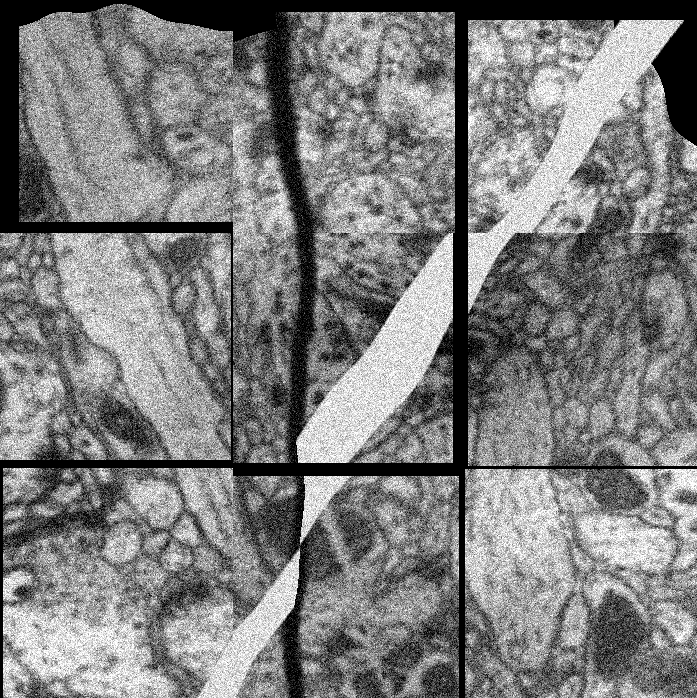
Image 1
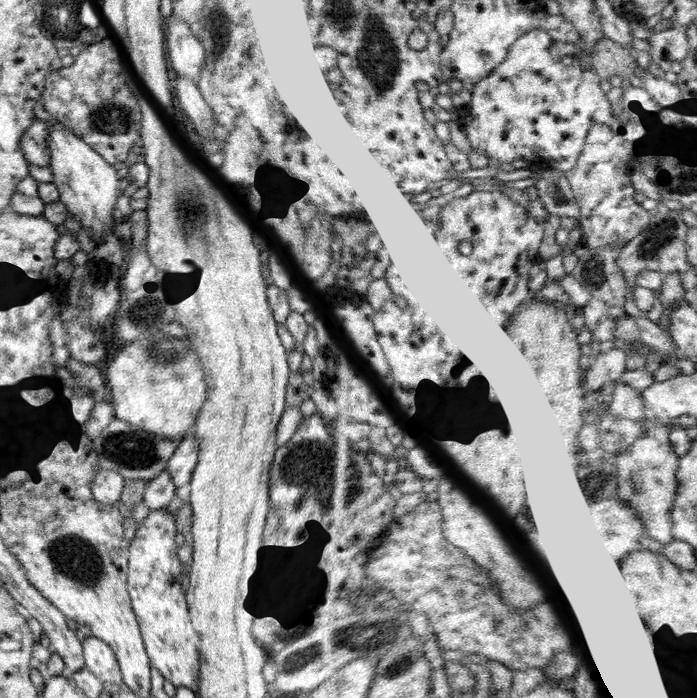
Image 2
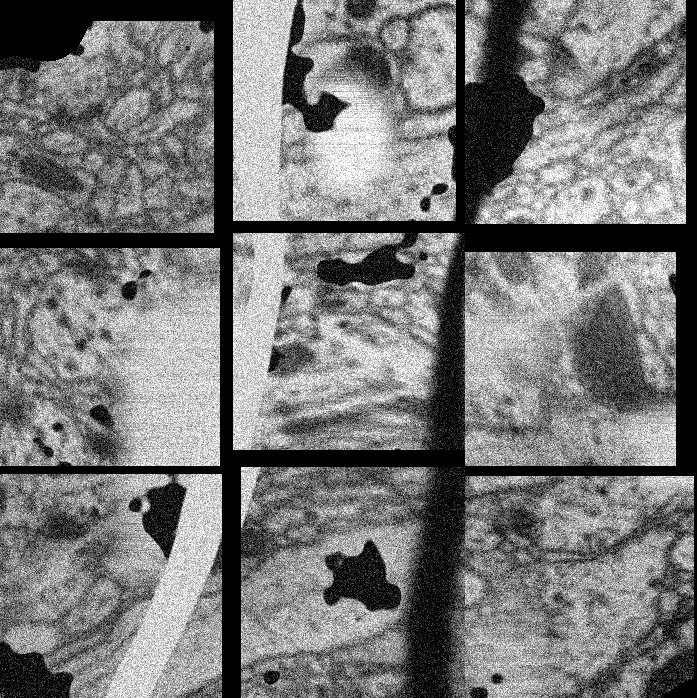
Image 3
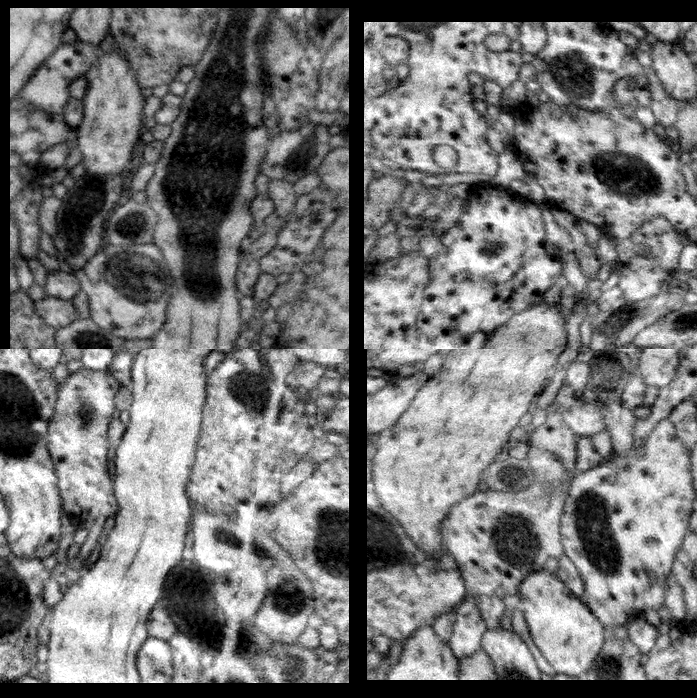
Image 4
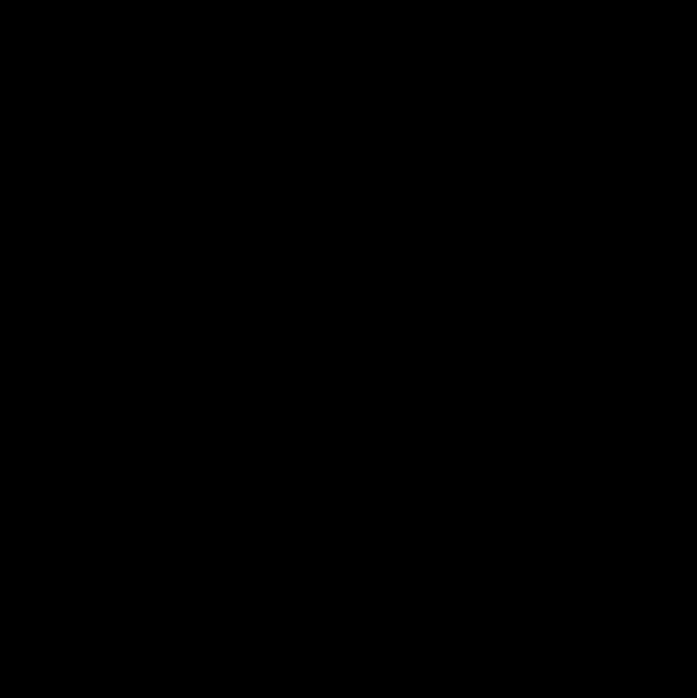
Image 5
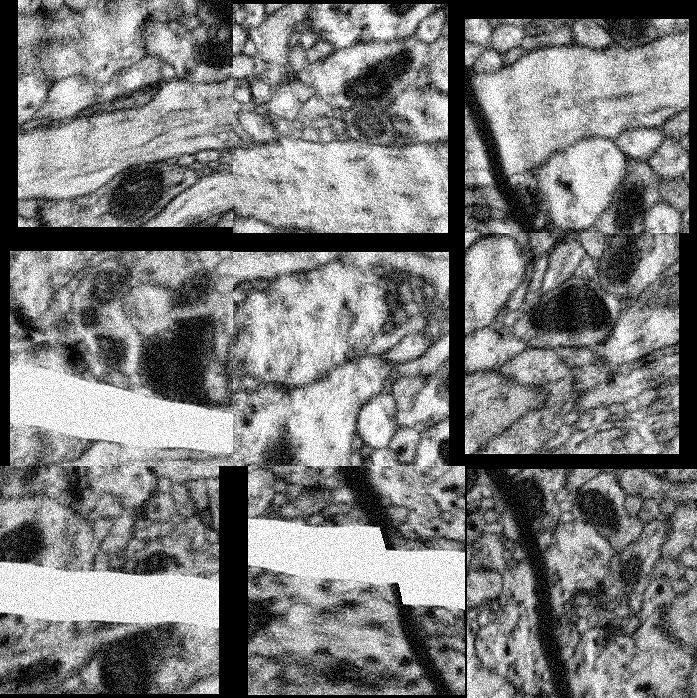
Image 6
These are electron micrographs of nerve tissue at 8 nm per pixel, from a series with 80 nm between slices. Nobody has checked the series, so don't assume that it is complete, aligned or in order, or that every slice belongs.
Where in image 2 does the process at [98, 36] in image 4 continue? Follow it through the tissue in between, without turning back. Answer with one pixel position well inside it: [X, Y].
[34, 146]

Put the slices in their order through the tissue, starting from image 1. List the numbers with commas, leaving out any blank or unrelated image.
1, 3, 6, 2, 4

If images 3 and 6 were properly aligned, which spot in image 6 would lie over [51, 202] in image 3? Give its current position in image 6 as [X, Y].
[603, 549]

